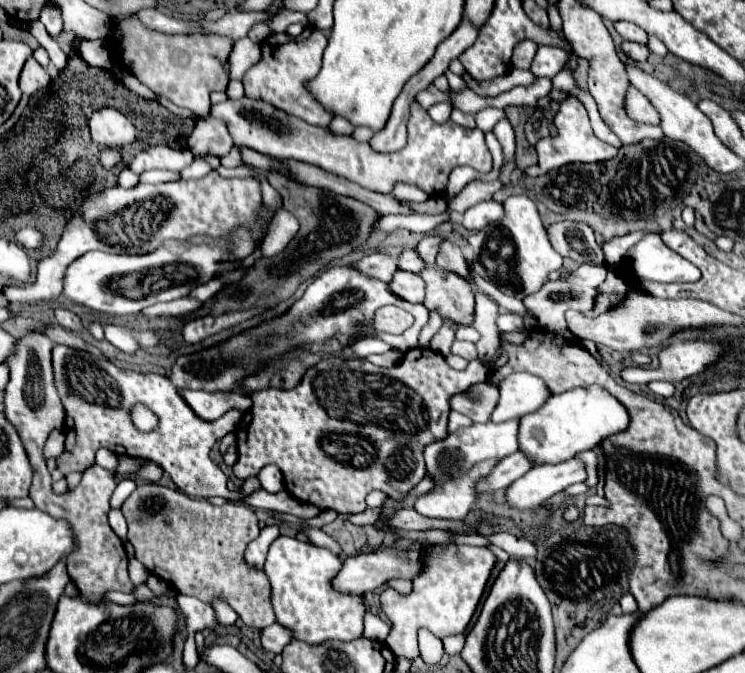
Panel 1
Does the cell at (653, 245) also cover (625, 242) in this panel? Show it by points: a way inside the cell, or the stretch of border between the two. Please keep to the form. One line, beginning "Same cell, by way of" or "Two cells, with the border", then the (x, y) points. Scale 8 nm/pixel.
Two cells, with the border (626, 259), (626, 254), (628, 254), (628, 251), (633, 246), (635, 246), (635, 244), (638, 244), (645, 236), (658, 233)

